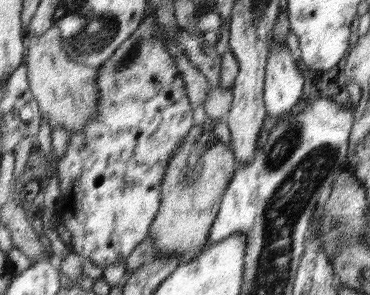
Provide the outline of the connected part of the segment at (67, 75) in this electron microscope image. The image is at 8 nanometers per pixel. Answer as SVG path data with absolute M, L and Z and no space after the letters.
M58 27L47 30L38 38L28 38L30 48L26 56L26 67L29 68L29 88L33 97L41 104L42 118L47 119L53 129L63 126L68 132L75 133L92 123L98 110L98 68L88 63L80 65L66 56L65 48L60 44Z

